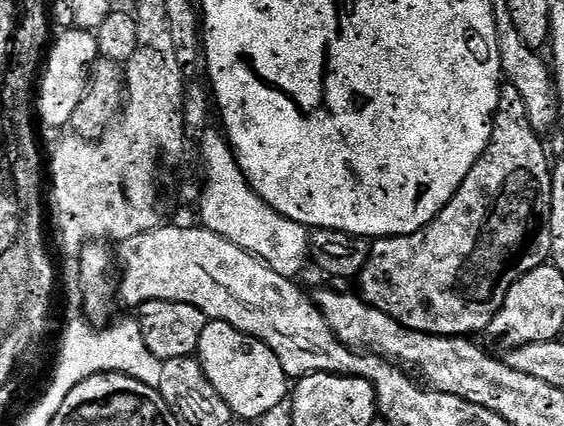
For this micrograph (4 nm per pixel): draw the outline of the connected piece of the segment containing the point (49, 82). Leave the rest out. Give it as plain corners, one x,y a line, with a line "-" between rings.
70,29
56,40
55,47
53,47
54,42
50,47
45,58
45,69
37,86
37,118
40,123
43,121
47,126
66,127
70,123
77,104
87,91
91,66
95,63
95,59
100,57
99,45
92,31

